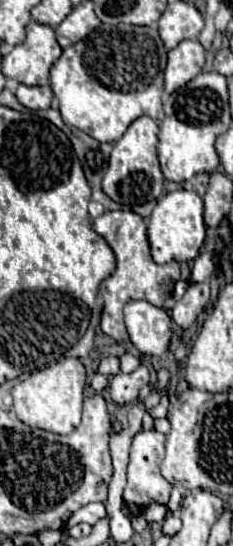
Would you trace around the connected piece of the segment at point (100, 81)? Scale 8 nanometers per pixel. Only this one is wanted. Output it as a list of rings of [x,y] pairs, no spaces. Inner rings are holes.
[[[101,25],[91,31],[85,39],[63,49],[61,57],[51,65],[51,89],[59,101],[59,111],[65,123],[85,131],[97,141],[115,143],[123,137],[127,127],[141,115],[149,115],[155,121],[163,119],[163,67],[167,51],[155,27],[133,27],[133,25]]]

